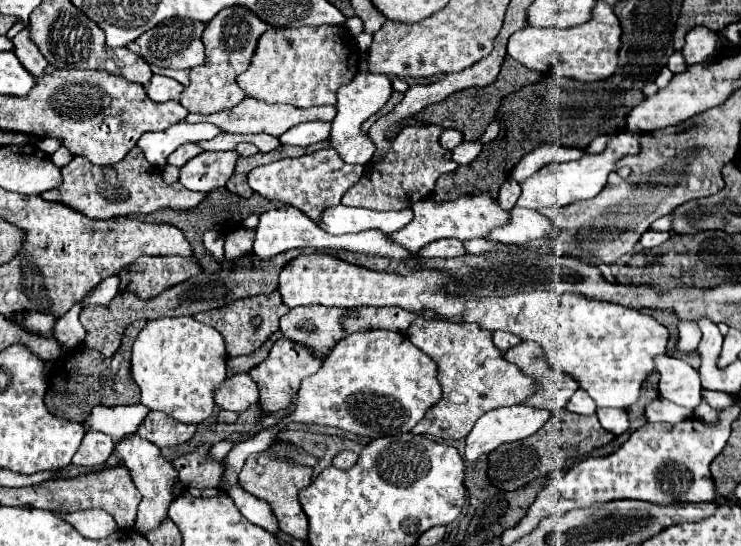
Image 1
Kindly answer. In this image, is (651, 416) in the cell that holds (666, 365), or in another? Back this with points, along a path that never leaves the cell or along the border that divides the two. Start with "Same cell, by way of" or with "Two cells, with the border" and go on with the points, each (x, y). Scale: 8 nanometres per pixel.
Two cells, with the border (658, 397), (666, 398), (667, 400), (670, 400), (671, 402), (678, 404), (679, 406), (684, 406), (686, 409), (692, 410), (693, 412)

